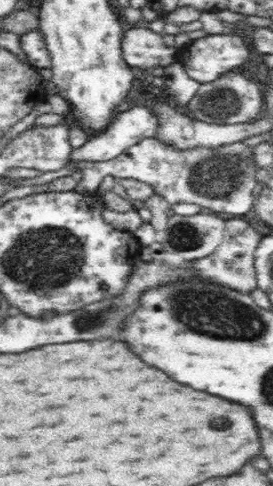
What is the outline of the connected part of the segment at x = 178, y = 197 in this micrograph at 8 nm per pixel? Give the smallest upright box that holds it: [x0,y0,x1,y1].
[71,137,257,217]

